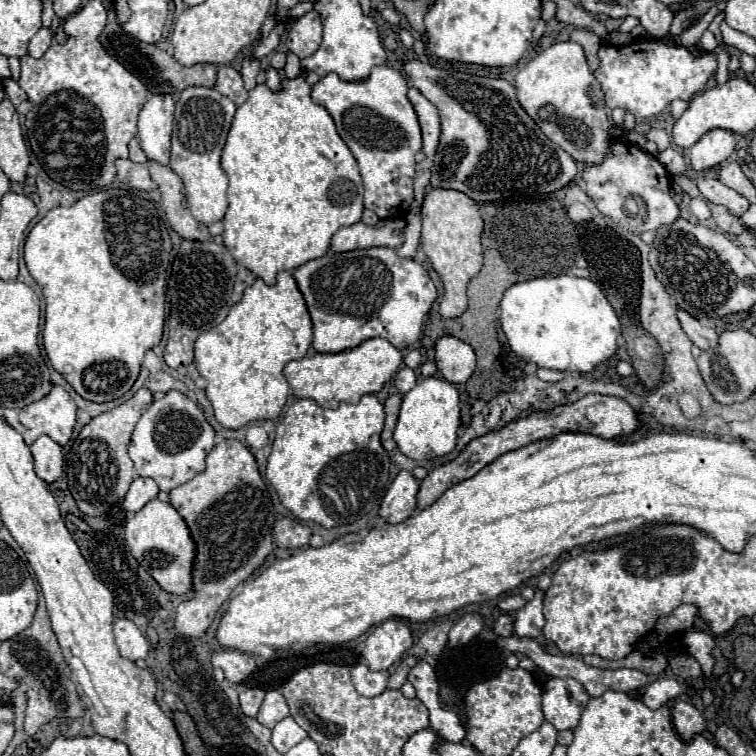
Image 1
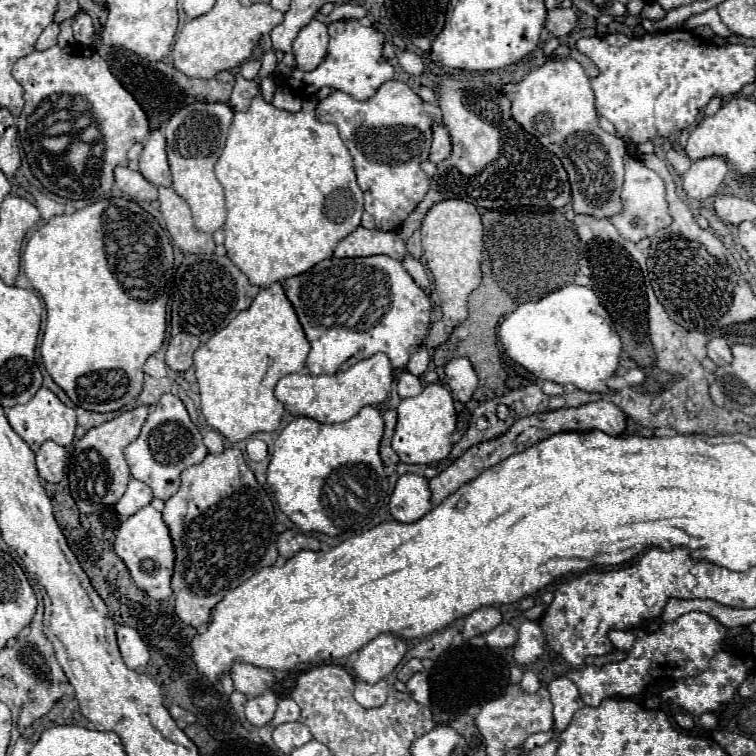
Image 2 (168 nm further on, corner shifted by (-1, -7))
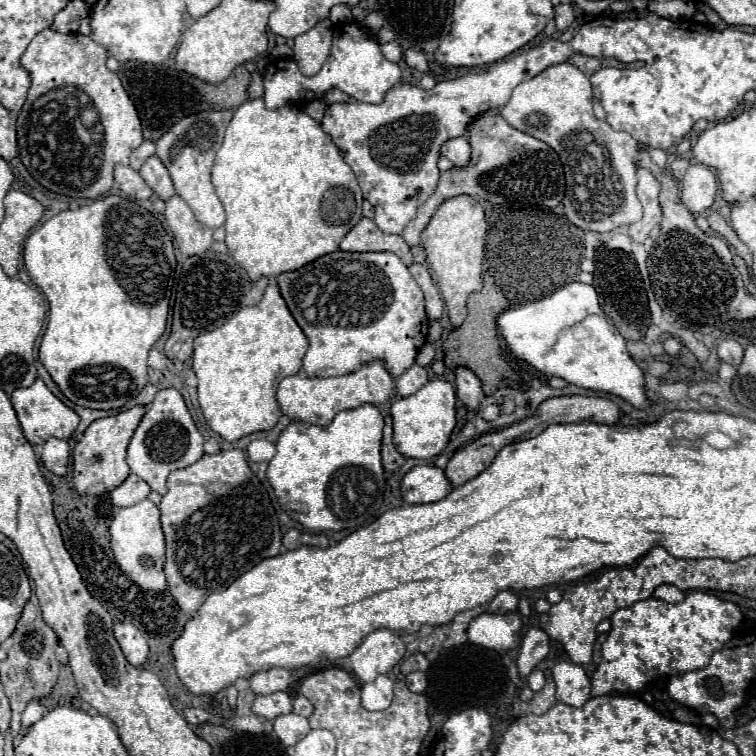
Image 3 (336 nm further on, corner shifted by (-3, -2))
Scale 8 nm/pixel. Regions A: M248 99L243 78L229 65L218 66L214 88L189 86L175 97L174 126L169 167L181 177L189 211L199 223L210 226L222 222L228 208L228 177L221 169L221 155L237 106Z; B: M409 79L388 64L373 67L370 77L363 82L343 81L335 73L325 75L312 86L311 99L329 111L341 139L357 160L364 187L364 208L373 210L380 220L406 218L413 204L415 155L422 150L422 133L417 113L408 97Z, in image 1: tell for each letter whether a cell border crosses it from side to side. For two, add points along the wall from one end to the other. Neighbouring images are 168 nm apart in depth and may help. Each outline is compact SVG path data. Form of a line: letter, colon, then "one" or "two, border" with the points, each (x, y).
A: two, border (214, 88), (224, 94), (236, 106)
B: one

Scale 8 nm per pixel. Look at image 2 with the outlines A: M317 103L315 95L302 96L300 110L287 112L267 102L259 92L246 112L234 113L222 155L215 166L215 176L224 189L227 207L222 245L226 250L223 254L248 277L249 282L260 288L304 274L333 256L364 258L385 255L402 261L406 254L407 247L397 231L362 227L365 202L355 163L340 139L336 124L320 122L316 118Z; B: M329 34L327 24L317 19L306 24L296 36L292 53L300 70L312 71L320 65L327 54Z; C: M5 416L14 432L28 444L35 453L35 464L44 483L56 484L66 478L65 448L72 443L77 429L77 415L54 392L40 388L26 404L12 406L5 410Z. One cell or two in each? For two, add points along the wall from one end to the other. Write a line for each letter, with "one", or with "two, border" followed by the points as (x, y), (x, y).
A: two, border (360, 225), (348, 233), (335, 246), (333, 255)
B: one
C: two, border (63, 447), (55, 441), (47, 440), (39, 446), (35, 453)

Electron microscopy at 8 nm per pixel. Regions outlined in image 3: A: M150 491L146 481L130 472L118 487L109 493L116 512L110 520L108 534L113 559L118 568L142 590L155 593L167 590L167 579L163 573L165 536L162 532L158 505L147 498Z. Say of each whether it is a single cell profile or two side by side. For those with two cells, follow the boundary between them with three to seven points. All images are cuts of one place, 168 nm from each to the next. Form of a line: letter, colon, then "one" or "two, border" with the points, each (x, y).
A: two, border (147, 498), (129, 506), (116, 509)

